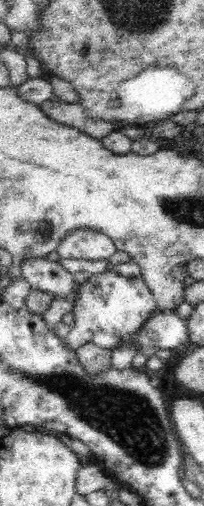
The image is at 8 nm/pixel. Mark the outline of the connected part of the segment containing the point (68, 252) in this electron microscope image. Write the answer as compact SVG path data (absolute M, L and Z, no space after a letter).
M76 229L55 250L60 259L107 261L117 251L113 240L94 229Z

